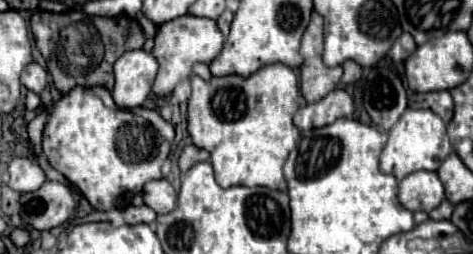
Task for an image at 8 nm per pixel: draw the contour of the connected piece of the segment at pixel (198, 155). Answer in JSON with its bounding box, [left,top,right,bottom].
[178,145,210,173]

